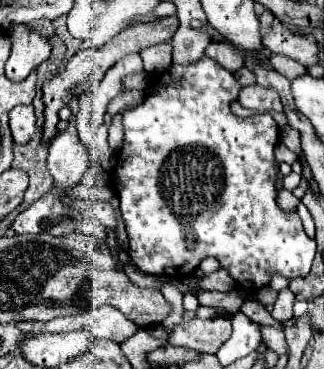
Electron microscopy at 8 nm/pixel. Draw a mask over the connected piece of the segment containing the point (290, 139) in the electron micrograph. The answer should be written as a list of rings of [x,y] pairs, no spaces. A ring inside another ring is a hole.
[[[287,127],[285,131],[281,131],[281,143],[285,143],[297,155],[297,159],[301,159],[301,143],[299,143],[299,133],[295,133],[295,129]]]

